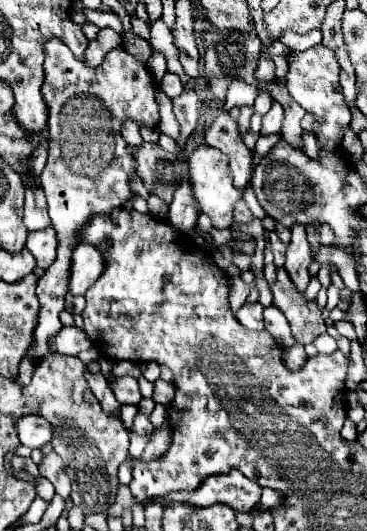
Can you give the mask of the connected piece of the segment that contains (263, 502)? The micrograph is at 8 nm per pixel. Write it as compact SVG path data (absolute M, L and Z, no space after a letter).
M262 489L262 497L260 497L260 501L258 501L258 505L256 505L254 511L278 507L278 505L282 503L282 499L284 499L284 497L282 497L280 493L276 493L276 491L272 491L272 489Z

